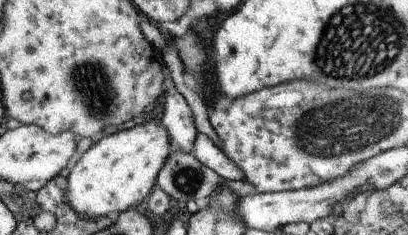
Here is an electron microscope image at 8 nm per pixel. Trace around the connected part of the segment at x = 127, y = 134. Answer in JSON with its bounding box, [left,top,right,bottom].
[67,119,170,219]

